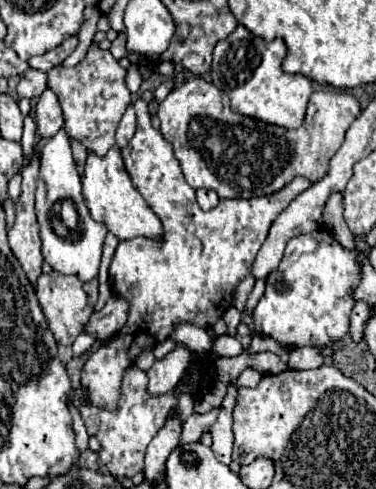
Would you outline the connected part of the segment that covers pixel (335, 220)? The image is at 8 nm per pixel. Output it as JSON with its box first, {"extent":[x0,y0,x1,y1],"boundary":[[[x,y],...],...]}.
{"extent":[322,193,356,249],"boundary":[[[332,193],[324,205],[322,219],[326,227],[332,231],[332,235],[346,247],[346,249],[356,249],[354,247],[354,237],[344,221],[344,207],[342,207],[342,193]]]}

